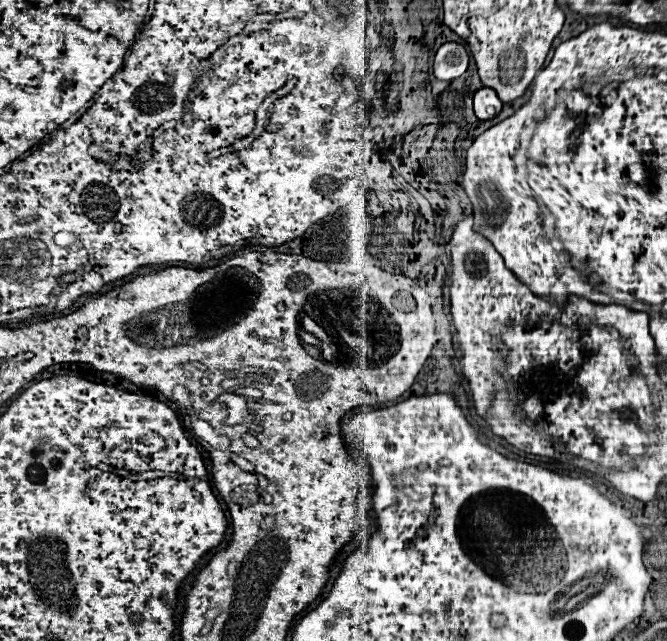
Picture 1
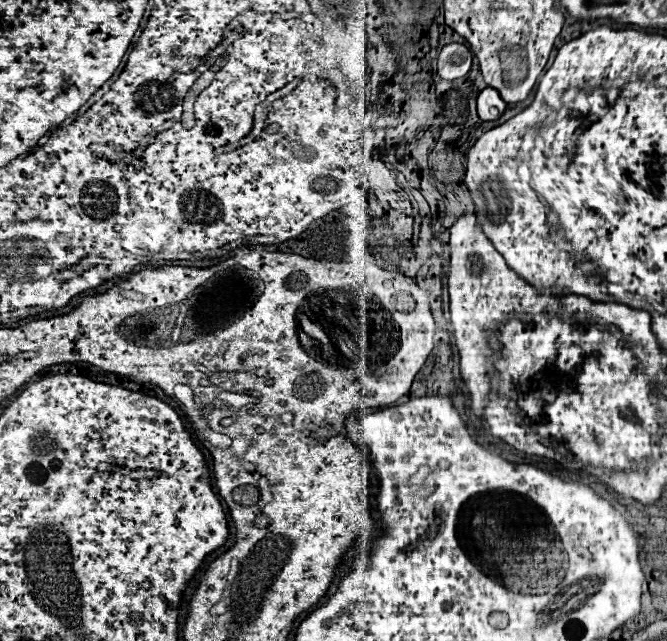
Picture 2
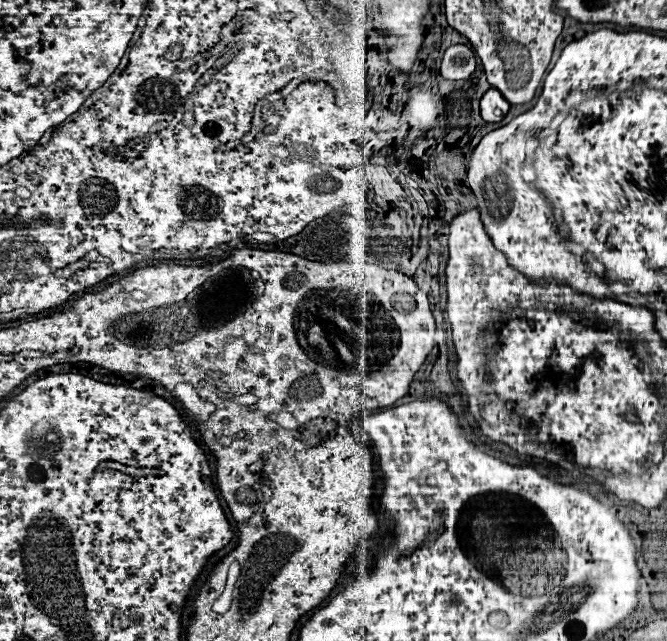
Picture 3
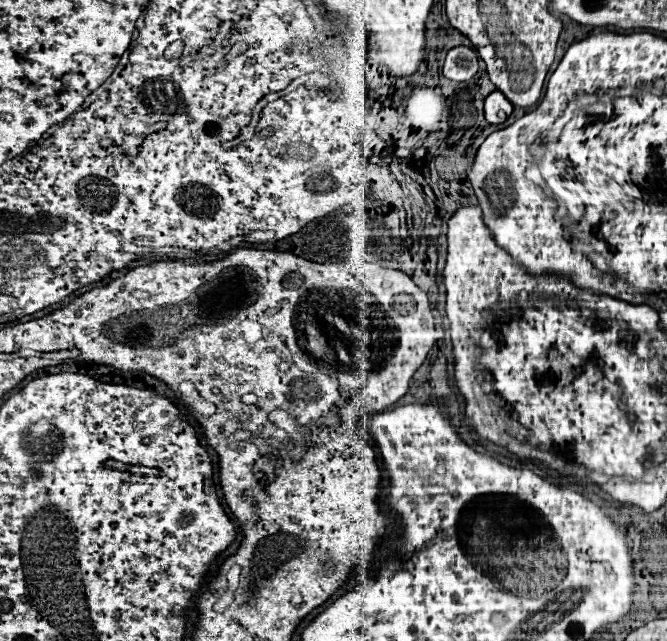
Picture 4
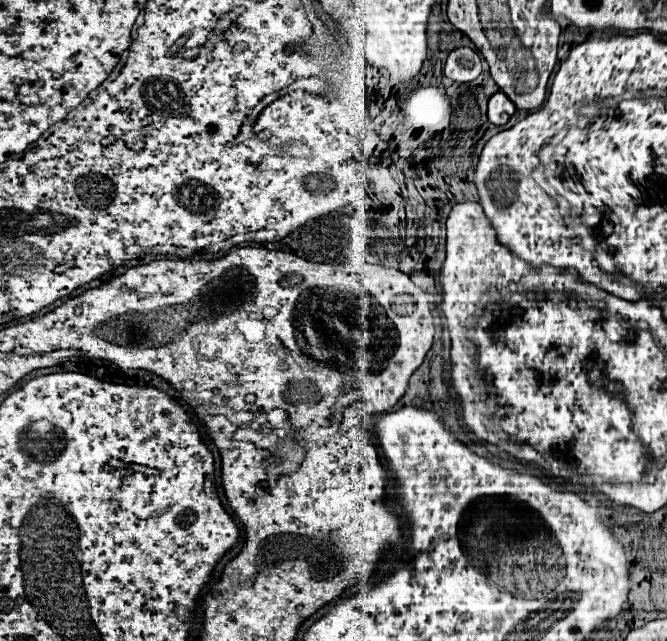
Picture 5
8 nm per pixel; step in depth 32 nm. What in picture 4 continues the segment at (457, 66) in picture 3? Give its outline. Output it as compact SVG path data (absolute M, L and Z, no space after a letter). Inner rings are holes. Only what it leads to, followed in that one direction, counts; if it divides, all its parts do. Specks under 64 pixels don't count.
M454 46L446 52L442 74L454 82L466 82L480 70L478 54L468 46Z

